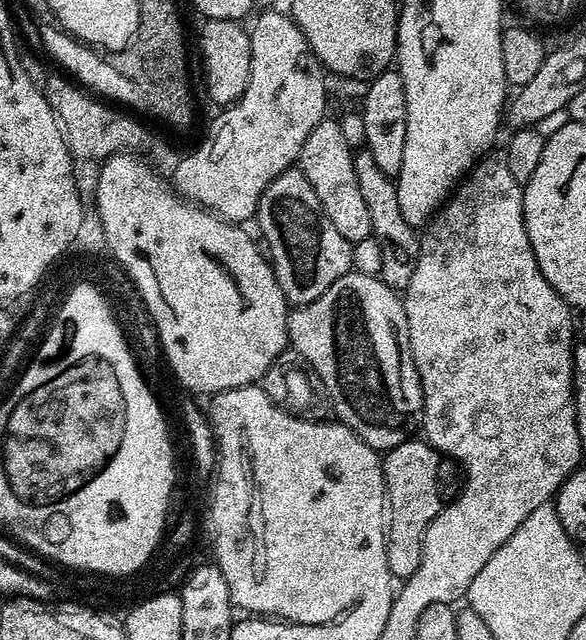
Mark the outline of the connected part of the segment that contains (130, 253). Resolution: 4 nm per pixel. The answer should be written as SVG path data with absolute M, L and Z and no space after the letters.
M123 153L112 155L101 164L102 172L97 173L96 179L102 187L98 187L98 203L102 203L102 219L106 232L110 234L110 243L114 243L114 251L118 251L118 256L122 258L122 263L134 271L134 279L137 283L142 283L142 291L146 299L150 299L150 312L154 319L158 319L158 328L160 328L161 339L166 339L166 352L168 361L174 363L178 370L178 375L182 375L184 381L182 387L202 387L199 396L213 397L220 391L236 389L237 387L248 387L257 384L266 376L268 370L280 354L285 352L288 347L288 336L286 334L286 321L288 318L288 304L284 293L280 289L278 279L274 276L273 266L264 254L263 248L254 244L254 239L245 230L245 226L236 223L227 223L222 227L222 223L214 223L210 215L202 215L202 211L190 211L190 207L182 207L178 204L178 199L170 199L173 190L153 171L145 158L139 157L134 153Z

